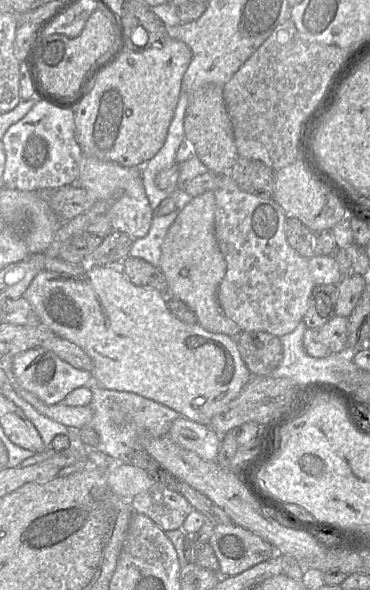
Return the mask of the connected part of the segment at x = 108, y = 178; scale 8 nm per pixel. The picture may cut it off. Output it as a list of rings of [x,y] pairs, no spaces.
[[[83,155],[76,185],[86,189],[97,200],[114,199],[106,215],[112,221],[113,229],[133,239],[146,236],[150,230],[154,211],[152,210],[142,181],[141,168],[125,167],[115,162],[103,161]]]

